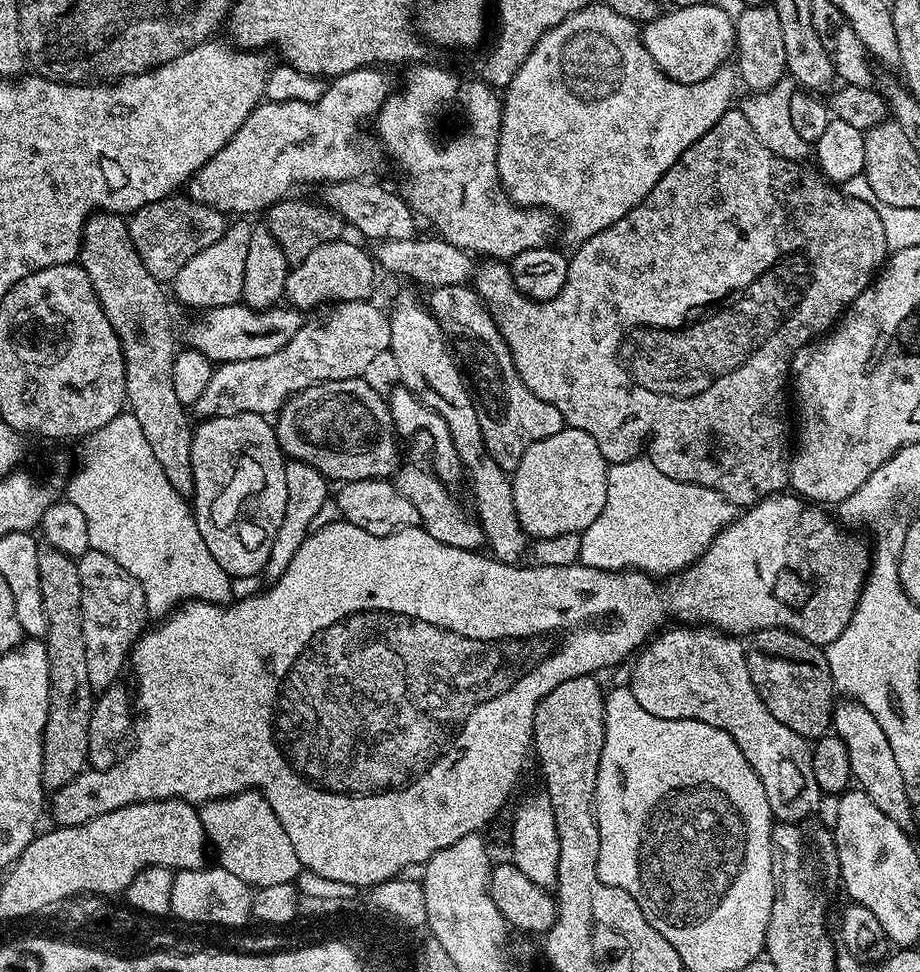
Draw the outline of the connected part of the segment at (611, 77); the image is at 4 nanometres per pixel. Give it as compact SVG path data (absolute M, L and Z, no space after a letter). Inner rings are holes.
M589 2L585 8L570 14L570 18L558 22L558 26L542 34L534 50L530 50L526 62L522 62L522 66L514 74L512 81L508 83L507 88L503 89L500 137L496 155L500 185L517 206L548 209L562 225L562 236L564 232L566 243L572 244L571 246L585 244L590 238L594 238L594 234L606 230L606 226L618 222L618 218L622 218L627 212L634 210L634 206L641 204L646 194L654 190L662 174L666 174L666 170L670 170L670 166L678 162L681 154L691 144L698 142L698 138L702 138L702 134L706 134L706 130L710 130L710 126L714 126L714 122L718 122L718 118L722 118L722 114L726 114L729 108L733 107L732 95L736 92L736 86L738 87L737 69L732 66L719 68L714 74L710 74L710 78L702 82L683 84L677 80L671 80L644 49L641 25L634 23L630 18L624 18L622 14L616 14L603 2Z

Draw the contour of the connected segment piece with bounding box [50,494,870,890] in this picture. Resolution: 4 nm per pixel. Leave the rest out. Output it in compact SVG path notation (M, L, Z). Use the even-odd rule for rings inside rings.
M795 494L768 496L765 500L760 500L758 503L752 505L739 519L729 524L724 531L718 533L712 539L712 544L696 559L694 564L684 569L683 572L678 572L667 577L663 582L657 582L646 572L638 572L635 570L607 572L606 570L591 568L579 562L567 564L566 566L536 564L535 566L531 566L532 568L524 568L525 566L521 566L520 564L503 564L495 556L485 554L480 550L446 546L442 542L438 542L438 538L430 538L430 534L426 534L423 528L419 526L403 528L402 530L391 532L385 536L375 536L366 530L358 530L358 526L343 522L328 524L325 528L317 528L302 542L298 554L294 554L294 559L290 561L290 566L286 566L286 574L282 574L277 580L271 581L267 585L268 589L265 592L260 592L257 596L248 596L245 600L238 601L239 599L237 599L235 602L229 602L227 604L208 604L206 601L200 600L183 603L174 612L165 616L164 619L161 619L155 625L157 628L149 627L145 631L144 635L132 647L132 653L130 655L130 672L132 668L132 676L136 679L136 692L134 688L134 699L132 702L132 741L126 755L117 764L110 766L110 770L102 770L101 772L85 770L81 772L78 778L70 781L66 787L55 789L50 796L50 816L52 812L53 818L56 819L55 823L59 827L69 828L70 826L78 826L79 824L90 822L102 814L110 814L110 810L118 810L122 806L130 806L131 804L146 802L147 800L178 799L186 801L187 804L201 806L209 800L236 796L240 792L255 789L268 800L279 822L285 827L286 833L290 836L290 841L294 844L294 850L298 854L304 870L313 872L314 874L322 874L322 878L330 878L334 882L350 882L357 890L367 890L373 888L375 884L381 884L387 880L395 880L403 873L400 872L403 868L408 868L411 864L423 866L438 850L442 850L446 846L454 846L454 842L458 842L458 838L466 838L466 834L474 834L475 832L484 830L484 827L503 810L504 803L507 802L508 795L511 794L512 787L515 786L516 779L519 778L520 771L523 770L528 756L530 760L530 753L534 748L532 742L532 727L534 726L534 714L538 710L538 702L542 702L542 698L546 698L546 694L550 694L550 690L554 690L554 686L562 686L562 682L566 682L570 678L600 674L603 668L612 668L615 664L622 663L628 655L631 657L637 650L643 649L644 645L653 639L669 622L679 622L684 626L707 626L716 629L717 632L726 632L737 638L747 637L753 632L761 632L763 628L785 628L794 634L798 634L799 636L803 635L808 640L817 642L834 640L837 632L846 630L846 626L850 622L850 618L856 609L860 592L864 588L864 581L870 567L870 560L867 555L864 555L865 557L855 556L848 549L847 534L840 532L839 526L841 527L841 525L835 519L832 521L824 512L827 511L823 507L817 506L815 503L809 502Z

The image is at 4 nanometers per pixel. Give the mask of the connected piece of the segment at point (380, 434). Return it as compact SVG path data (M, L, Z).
M357 378L354 380L339 380L338 382L322 382L310 386L306 390L302 390L298 394L294 394L291 398L284 401L280 407L280 411L275 413L274 427L276 437L280 443L280 449L284 452L288 460L301 460L306 466L314 466L314 470L318 470L330 482L343 482L346 480L387 480L401 467L402 459L400 460L400 448L396 428L392 425L392 415L388 409L387 399L383 395L379 396L370 385L367 384L367 379Z

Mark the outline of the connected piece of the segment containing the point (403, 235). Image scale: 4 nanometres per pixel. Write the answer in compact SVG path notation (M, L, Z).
M367 179L338 180L325 196L323 203L337 212L349 229L357 228L371 242L381 240L410 240L417 235L416 220L412 207L403 195L391 192L380 184L367 184Z

